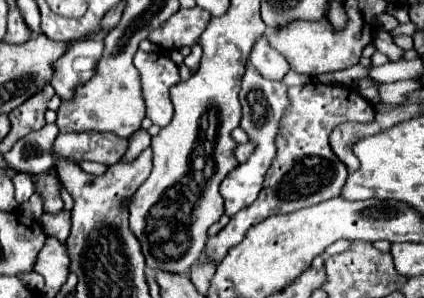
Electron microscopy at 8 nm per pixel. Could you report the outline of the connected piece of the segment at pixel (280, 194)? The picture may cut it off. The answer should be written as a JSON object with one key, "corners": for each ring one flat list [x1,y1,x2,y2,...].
{"corners":[[312,81,300,87,290,87,288,97,292,105,286,117,282,119,282,127,276,137,278,155,266,175,266,181,258,199,248,209,236,213,230,219,230,223,216,237,210,237,206,243,204,257,212,259,214,263,218,263,230,247,238,245,246,237,250,227,258,225,270,215,292,213,292,211,316,205,320,201,338,197,348,177,348,167,340,163,338,157,332,153,328,137,332,129,340,123,348,123,348,121,368,123,374,117,374,107,364,97,360,97,358,91,352,87,324,85,324,83]]}

